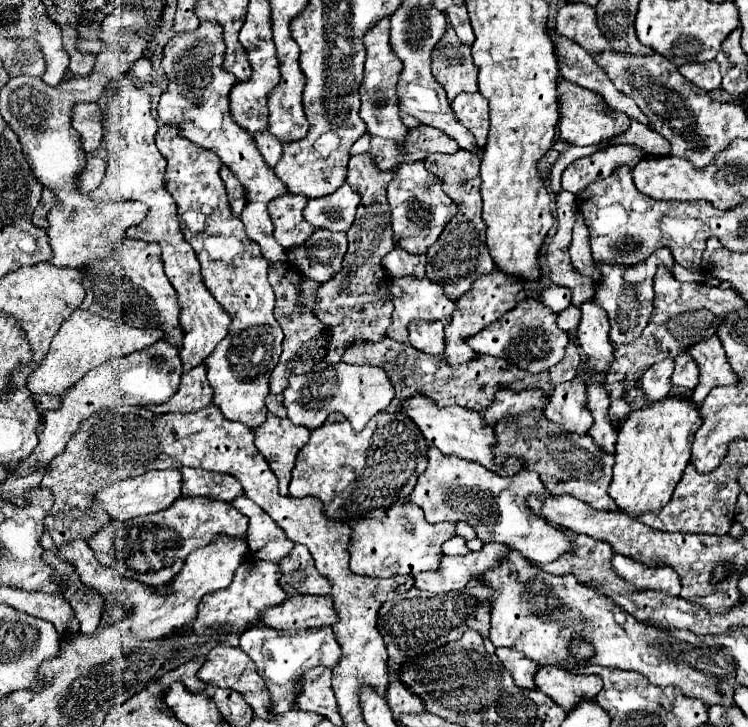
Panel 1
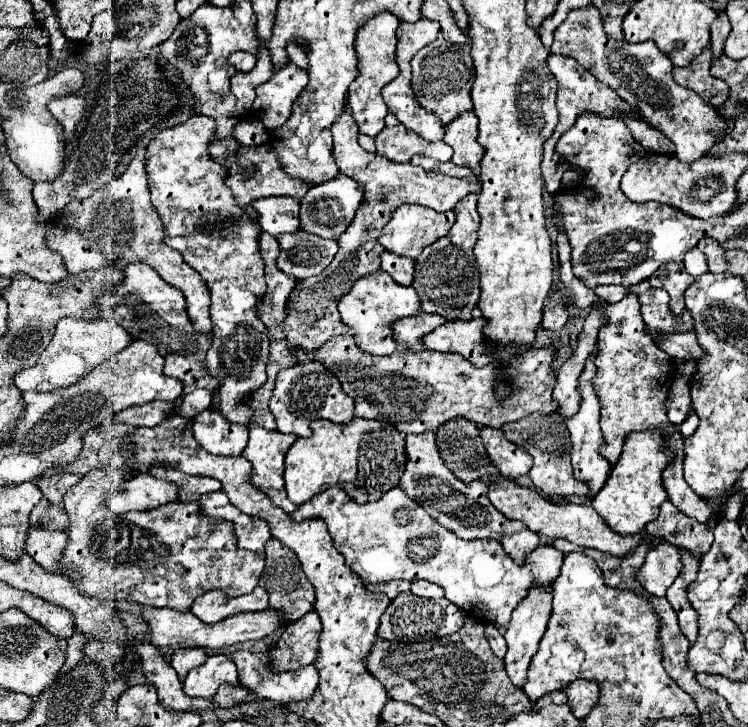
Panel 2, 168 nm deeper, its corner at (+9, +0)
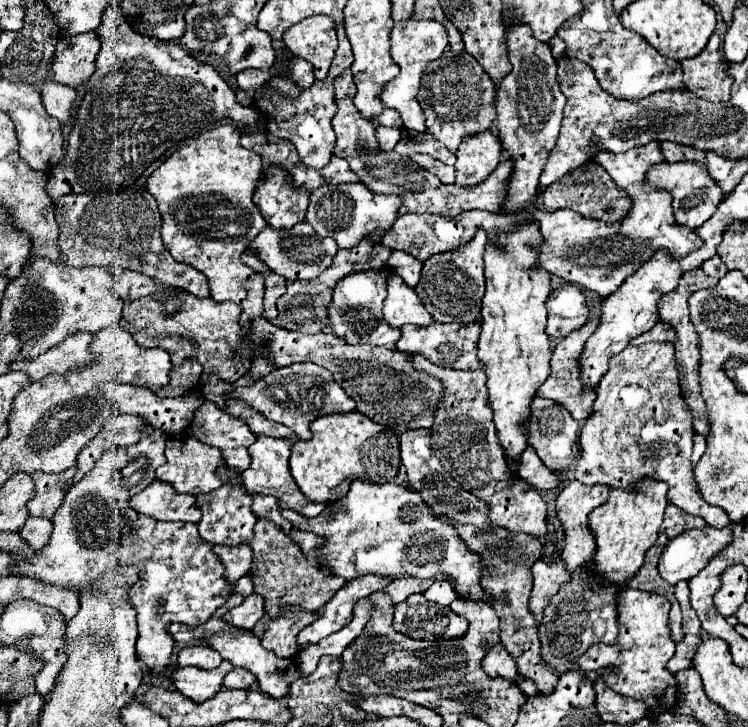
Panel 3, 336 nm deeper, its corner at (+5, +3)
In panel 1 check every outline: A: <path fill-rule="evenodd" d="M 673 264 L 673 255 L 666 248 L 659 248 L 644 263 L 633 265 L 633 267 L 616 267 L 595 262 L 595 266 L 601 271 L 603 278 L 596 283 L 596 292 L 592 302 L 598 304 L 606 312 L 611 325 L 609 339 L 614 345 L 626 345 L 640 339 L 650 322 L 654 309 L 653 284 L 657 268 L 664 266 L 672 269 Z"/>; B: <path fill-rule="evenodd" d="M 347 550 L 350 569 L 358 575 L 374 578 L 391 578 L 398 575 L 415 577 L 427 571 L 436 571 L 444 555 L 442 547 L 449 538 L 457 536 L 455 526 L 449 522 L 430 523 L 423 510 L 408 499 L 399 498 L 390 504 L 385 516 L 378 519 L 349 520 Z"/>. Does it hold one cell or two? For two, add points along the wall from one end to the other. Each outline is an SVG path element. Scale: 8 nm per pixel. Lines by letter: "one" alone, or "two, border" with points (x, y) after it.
A: one
B: one

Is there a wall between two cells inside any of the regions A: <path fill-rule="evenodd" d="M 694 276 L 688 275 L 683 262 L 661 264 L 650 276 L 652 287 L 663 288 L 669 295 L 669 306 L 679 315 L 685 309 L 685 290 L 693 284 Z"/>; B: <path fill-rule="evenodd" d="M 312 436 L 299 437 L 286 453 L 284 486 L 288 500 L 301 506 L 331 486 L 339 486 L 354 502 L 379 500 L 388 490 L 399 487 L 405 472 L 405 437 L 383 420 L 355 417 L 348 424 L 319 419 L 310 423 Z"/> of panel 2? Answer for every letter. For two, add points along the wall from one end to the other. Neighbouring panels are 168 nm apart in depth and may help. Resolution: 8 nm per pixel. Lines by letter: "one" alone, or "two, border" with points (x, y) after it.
A: one
B: one

